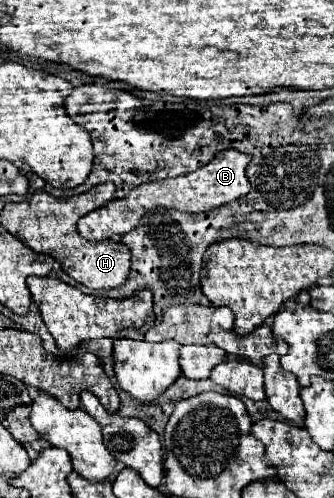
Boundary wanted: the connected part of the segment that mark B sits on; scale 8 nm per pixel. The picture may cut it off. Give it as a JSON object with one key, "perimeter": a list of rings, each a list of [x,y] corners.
{"perimeter":[[[224,150],[218,152],[206,166],[178,176],[178,178],[166,178],[156,182],[146,182],[142,186],[136,186],[128,192],[128,196],[120,200],[110,200],[98,210],[92,210],[90,214],[82,216],[78,220],[78,232],[86,240],[104,240],[104,238],[120,238],[122,234],[134,230],[138,226],[138,220],[144,216],[144,212],[154,208],[174,208],[182,212],[208,212],[216,206],[228,204],[230,200],[242,198],[250,192],[250,182],[246,178],[246,166],[252,158],[248,154],[242,154],[238,150]]]}

